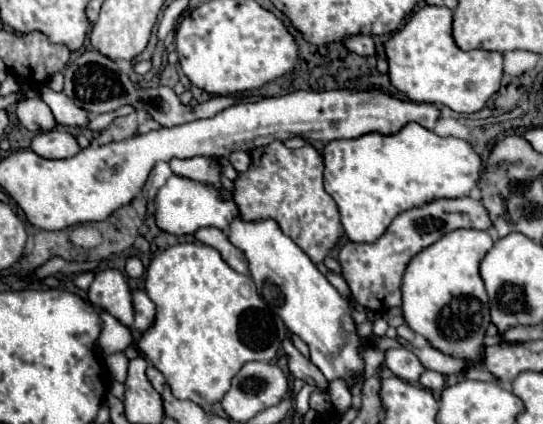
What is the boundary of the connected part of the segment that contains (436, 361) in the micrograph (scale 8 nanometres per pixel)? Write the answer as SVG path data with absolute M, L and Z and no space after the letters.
M425 345L425 347L413 347L411 349L417 359L421 361L421 365L425 369L431 369L431 371L437 371L441 375L453 375L453 373L459 373L463 371L465 363L461 363L459 359L449 359L449 355L443 355L441 351L433 349L431 345Z

